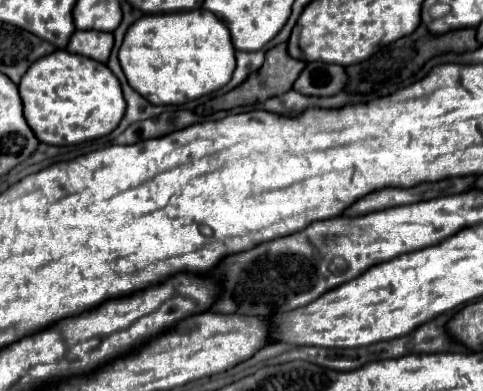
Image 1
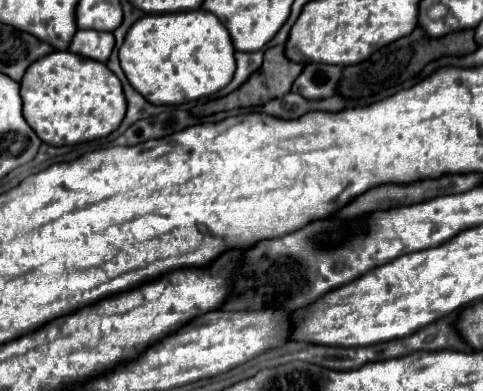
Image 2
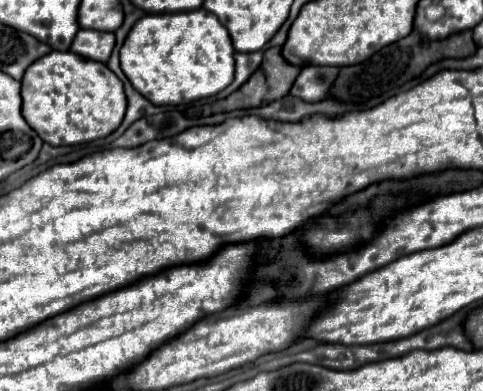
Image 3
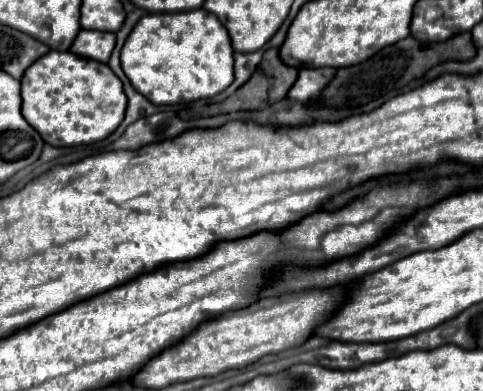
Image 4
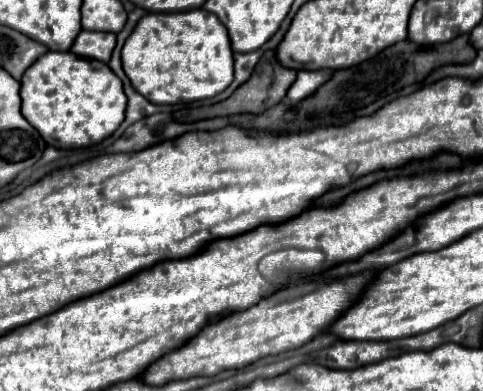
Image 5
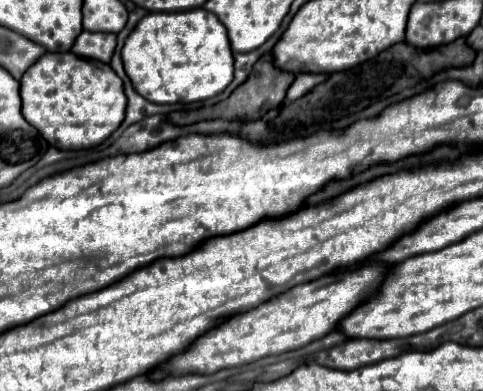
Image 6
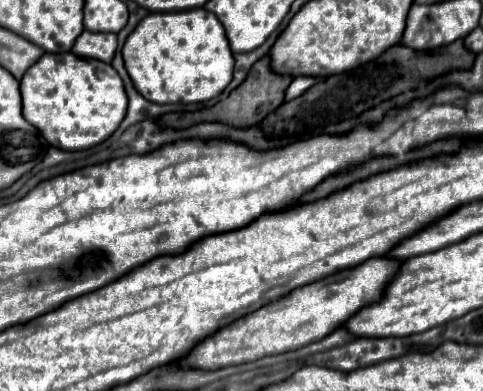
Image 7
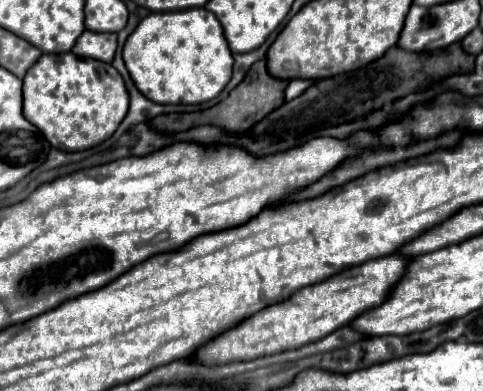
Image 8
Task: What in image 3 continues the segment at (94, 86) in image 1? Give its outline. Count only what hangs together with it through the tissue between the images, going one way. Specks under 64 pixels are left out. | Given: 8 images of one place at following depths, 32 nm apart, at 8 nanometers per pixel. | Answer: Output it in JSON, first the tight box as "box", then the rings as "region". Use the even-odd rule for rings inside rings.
{"box":[22,50,126,146],"region":[[[54,50],[48,56],[36,60],[36,64],[30,64],[28,72],[22,78],[22,116],[50,146],[74,146],[106,138],[120,126],[124,112],[126,112],[124,90],[116,74],[106,64],[88,60],[84,56],[76,56],[74,52]]]}

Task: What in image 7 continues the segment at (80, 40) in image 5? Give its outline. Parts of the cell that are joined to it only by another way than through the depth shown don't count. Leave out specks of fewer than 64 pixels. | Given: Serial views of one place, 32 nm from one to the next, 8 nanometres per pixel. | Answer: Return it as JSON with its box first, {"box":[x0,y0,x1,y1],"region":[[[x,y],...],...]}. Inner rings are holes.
{"box":[72,30,116,62],"region":[[[84,30],[74,42],[72,52],[76,56],[112,62],[112,56],[116,52],[116,34],[96,34],[96,32]]]}

